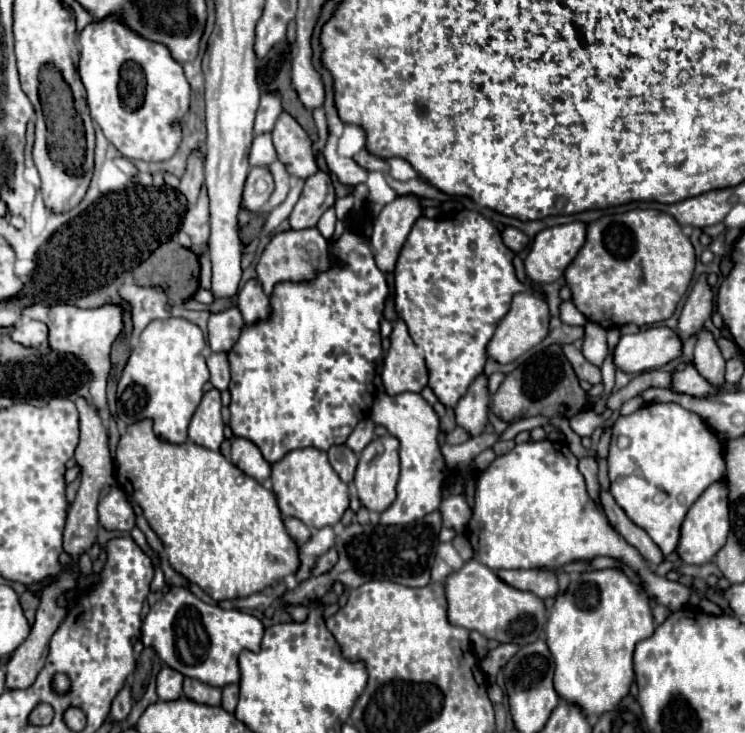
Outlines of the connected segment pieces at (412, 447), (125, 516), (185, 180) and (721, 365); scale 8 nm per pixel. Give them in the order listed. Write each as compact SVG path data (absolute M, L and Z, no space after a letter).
M407 392L399 396L381 394L371 408L371 420L385 426L389 434L393 434L401 442L401 478L397 484L397 500L381 514L379 524L399 526L419 520L437 510L442 499L443 482L451 474L437 444L439 416L421 398L421 394Z
M113 486L111 492L99 504L99 524L109 532L127 532L135 526L135 514L131 504L125 498L125 492L119 486Z
M193 154L189 158L189 166L187 166L187 174L181 178L179 184L179 192L187 198L187 202L195 204L199 190L203 184L203 160L199 158L199 154Z
M709 332L697 334L697 346L695 346L695 368L697 372L713 386L723 388L725 382L725 360L721 356L721 350L713 336Z

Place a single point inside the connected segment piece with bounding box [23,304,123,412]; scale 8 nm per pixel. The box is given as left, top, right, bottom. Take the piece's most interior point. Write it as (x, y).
(89, 333)

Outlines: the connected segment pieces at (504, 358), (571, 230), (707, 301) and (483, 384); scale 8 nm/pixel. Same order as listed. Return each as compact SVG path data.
M525 292L515 294L511 300L509 312L501 318L493 338L487 344L487 358L495 360L497 364L509 364L509 362L517 360L521 354L531 350L533 346L537 346L547 336L549 318L551 316L549 316L549 308L545 304L545 300L531 296L531 294L525 294Z
M571 222L541 230L525 258L525 276L535 284L549 284L563 276L563 270L583 246L583 222Z
M705 274L699 276L699 280L695 282L695 286L681 310L681 316L679 316L679 322L675 328L681 342L685 342L689 336L695 336L713 312L713 292L707 286L705 278L707 278Z
M479 376L467 390L467 394L459 400L455 408L457 424L469 432L469 436L479 436L487 426L487 408L489 408L489 394L487 394L487 376Z

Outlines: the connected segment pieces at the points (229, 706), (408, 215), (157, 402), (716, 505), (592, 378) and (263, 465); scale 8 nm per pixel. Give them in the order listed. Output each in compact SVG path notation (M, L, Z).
M229 684L223 688L223 708L233 714L235 712L235 706L237 706L237 700L239 700L239 686L237 684Z
M413 194L397 196L381 210L371 236L371 244L377 250L375 262L381 272L393 272L399 250L419 216L423 216L421 200Z
M185 318L149 322L117 384L117 418L127 426L149 418L161 440L183 444L191 416L201 402L203 386L209 380L205 354L205 336L193 322Z
M713 482L701 496L699 500L691 506L687 512L683 524L681 524L681 536L679 536L679 546L677 554L685 564L707 564L711 558L723 548L723 542L727 540L729 534L729 510L727 510L727 486L721 482Z
M563 344L563 352L565 352L565 356L567 356L567 360L571 362L571 366L573 366L573 370L575 370L575 374L579 376L579 378L583 378L583 380L587 380L589 384L601 384L601 370L597 368L597 366L593 366L591 362L587 362L585 358L583 358L583 354L573 346L573 344Z
M235 438L233 440L233 448L231 448L231 462L243 470L247 476L255 478L257 482L263 482L269 478L271 474L271 466L265 462L265 458L261 456L259 448L245 440L245 438Z

